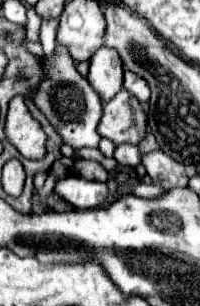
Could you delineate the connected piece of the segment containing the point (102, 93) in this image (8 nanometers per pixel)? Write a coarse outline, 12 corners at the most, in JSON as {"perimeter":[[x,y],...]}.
{"perimeter":[[103,45],[87,79],[101,101],[123,87],[119,53]]}

